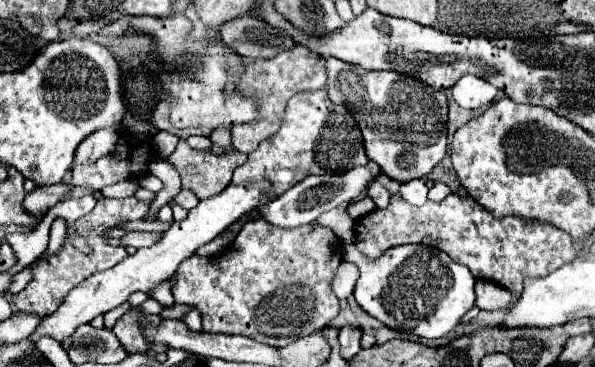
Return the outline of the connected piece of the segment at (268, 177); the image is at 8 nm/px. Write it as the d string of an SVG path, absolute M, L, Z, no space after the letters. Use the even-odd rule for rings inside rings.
M302 91L288 101L286 117L276 135L262 141L256 151L248 155L248 161L234 171L232 183L228 189L218 193L212 199L200 201L194 209L188 211L188 217L182 223L172 223L170 231L164 233L162 241L148 249L138 249L134 255L128 255L122 263L90 275L80 287L74 287L62 305L48 317L40 321L34 335L30 339L52 337L56 341L68 339L80 325L90 323L96 315L108 313L116 305L124 303L130 293L144 291L152 293L152 289L168 279L178 265L190 257L198 247L210 243L214 237L220 235L230 223L238 221L240 215L256 209L258 205L268 203L282 195L290 185L298 183L306 175L340 175L356 165L366 165L368 157L364 153L362 133L358 129L356 119L346 111L344 105L334 105L328 99L326 91ZM288 171L292 177L284 177L288 181L278 181L278 173Z

